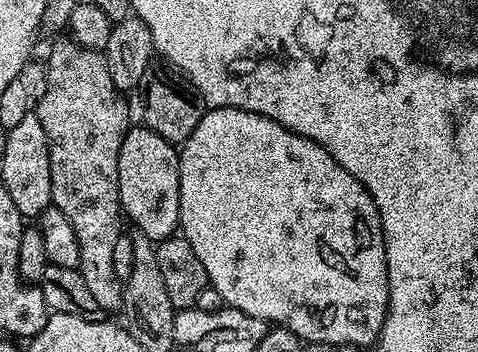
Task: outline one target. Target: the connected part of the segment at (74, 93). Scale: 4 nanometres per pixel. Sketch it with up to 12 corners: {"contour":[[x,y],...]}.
{"contour":[[71,37],[34,107],[52,206],[101,312],[124,306],[118,157],[128,103]]}

